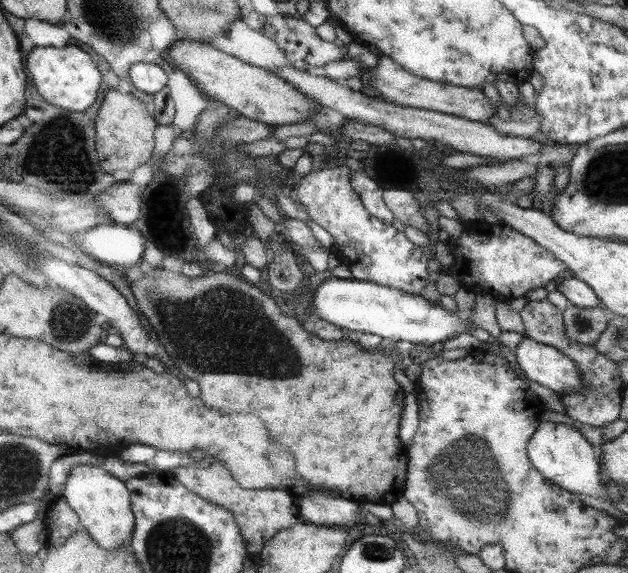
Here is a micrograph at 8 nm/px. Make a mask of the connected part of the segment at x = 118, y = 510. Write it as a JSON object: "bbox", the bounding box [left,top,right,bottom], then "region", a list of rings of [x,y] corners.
{"bbox":[63,464,136,550],"region":[[[77,464],[71,466],[71,472],[64,484],[63,498],[76,511],[84,530],[105,550],[115,550],[129,544],[127,540],[135,530],[136,517],[132,510],[131,491],[125,480],[115,478],[103,467]]]}

